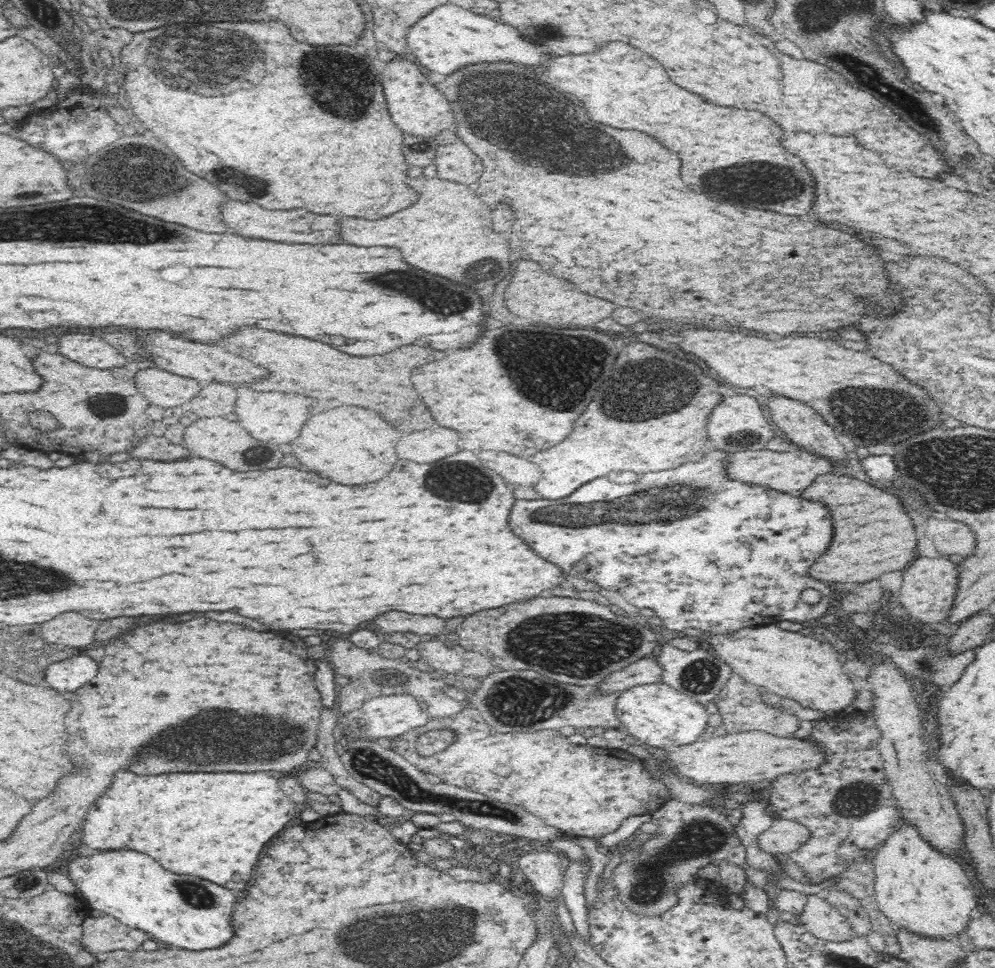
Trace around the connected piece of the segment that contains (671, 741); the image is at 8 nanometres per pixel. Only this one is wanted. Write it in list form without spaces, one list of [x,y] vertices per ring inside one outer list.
[[[661,680],[620,692],[614,711],[622,729],[634,736],[636,742],[668,749],[696,741],[705,732],[709,719],[707,709],[702,704]]]

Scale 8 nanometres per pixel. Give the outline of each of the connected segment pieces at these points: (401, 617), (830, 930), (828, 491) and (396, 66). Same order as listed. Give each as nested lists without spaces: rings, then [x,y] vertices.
[[[392,612],[382,614],[376,622],[380,632],[414,632],[419,635],[431,633],[434,636],[446,634],[446,620],[438,616],[422,616],[422,614],[406,614],[406,612]]]
[[[823,894],[808,895],[806,904],[798,915],[798,922],[812,936],[834,942],[851,938],[846,916],[838,906],[830,905]]]
[[[836,472],[818,475],[812,481],[810,485],[804,487],[804,490],[800,490],[796,494],[804,501],[820,502],[830,512],[832,540],[830,540],[830,546],[824,550],[824,554],[820,558],[816,558],[816,562],[808,568],[810,578],[816,578],[822,582],[866,582],[888,570],[898,570],[908,562],[908,558],[916,546],[914,524],[904,514],[904,510],[896,498],[884,494],[882,489]]]
[[[394,60],[384,66],[384,94],[392,122],[410,136],[432,140],[440,132],[453,128],[454,116],[448,102],[444,102],[444,96],[430,86],[422,72],[408,60]]]

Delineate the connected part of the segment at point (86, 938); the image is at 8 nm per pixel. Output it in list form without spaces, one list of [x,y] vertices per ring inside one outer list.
[[[95,912],[83,924],[83,942],[92,952],[138,950],[154,936],[120,922],[115,916]]]

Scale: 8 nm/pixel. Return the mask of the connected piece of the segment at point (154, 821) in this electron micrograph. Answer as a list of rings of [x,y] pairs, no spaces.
[[[120,770],[110,790],[96,802],[96,806],[92,806],[92,810],[88,810],[88,818],[82,826],[81,848],[91,851],[92,848],[106,850],[108,846],[124,846],[140,850],[176,874],[194,874],[220,886],[228,886],[230,890],[244,890],[250,880],[248,872],[258,862],[260,848],[278,828],[286,822],[292,824],[299,816],[295,809],[297,801],[287,796],[280,789],[281,782],[268,772],[168,772],[144,776]]]

